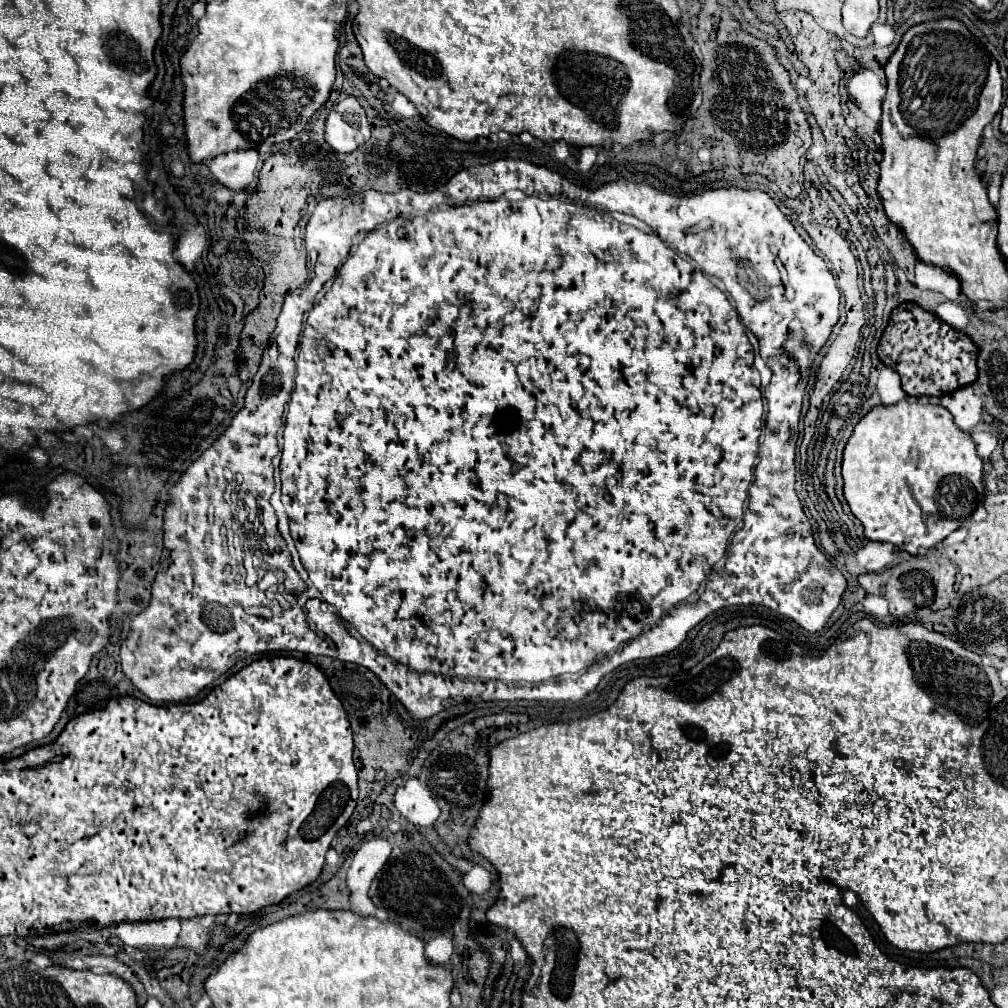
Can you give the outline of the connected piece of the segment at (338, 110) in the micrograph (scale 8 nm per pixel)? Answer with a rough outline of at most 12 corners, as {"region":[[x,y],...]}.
{"region":[[348,96],[326,118],[324,140],[354,152],[370,138],[364,108]]}

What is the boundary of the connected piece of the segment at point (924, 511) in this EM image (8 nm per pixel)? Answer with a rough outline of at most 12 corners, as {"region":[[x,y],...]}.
{"region":[[874,406],[844,448],[868,540],[932,548],[984,500],[950,412]]}

